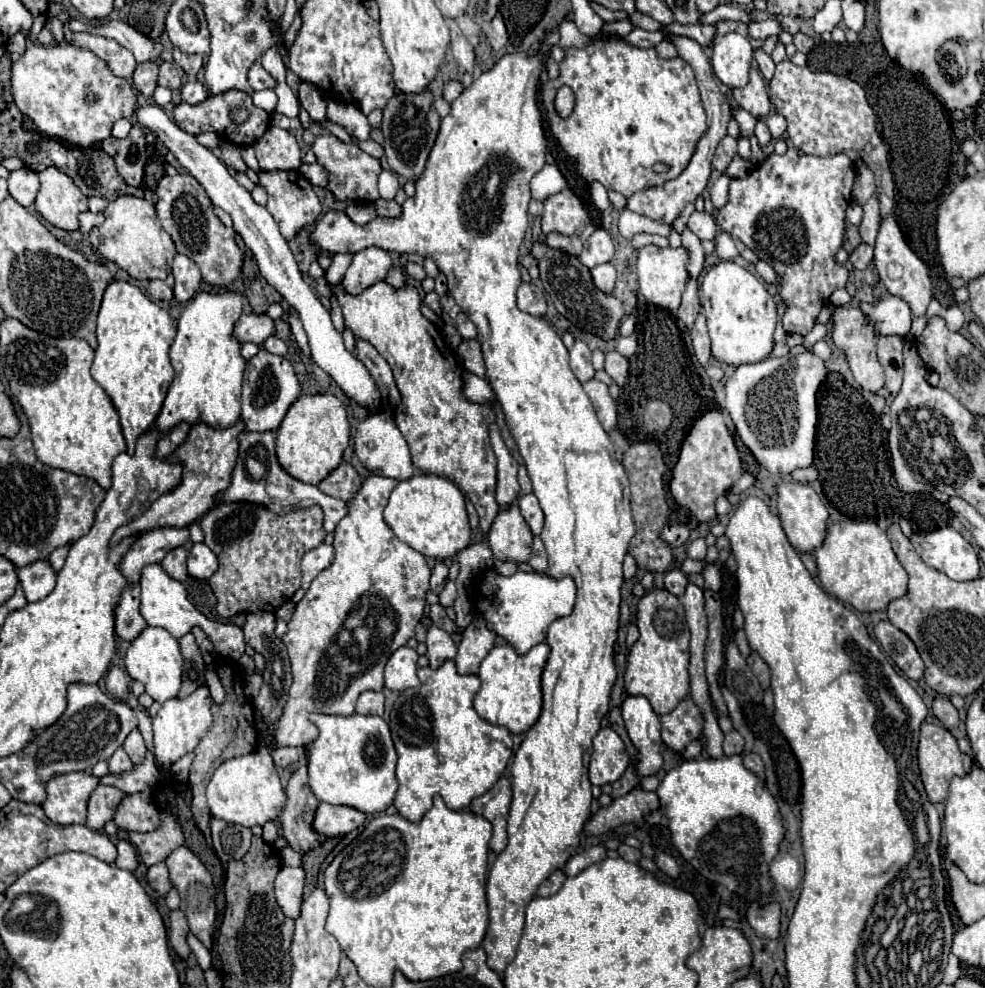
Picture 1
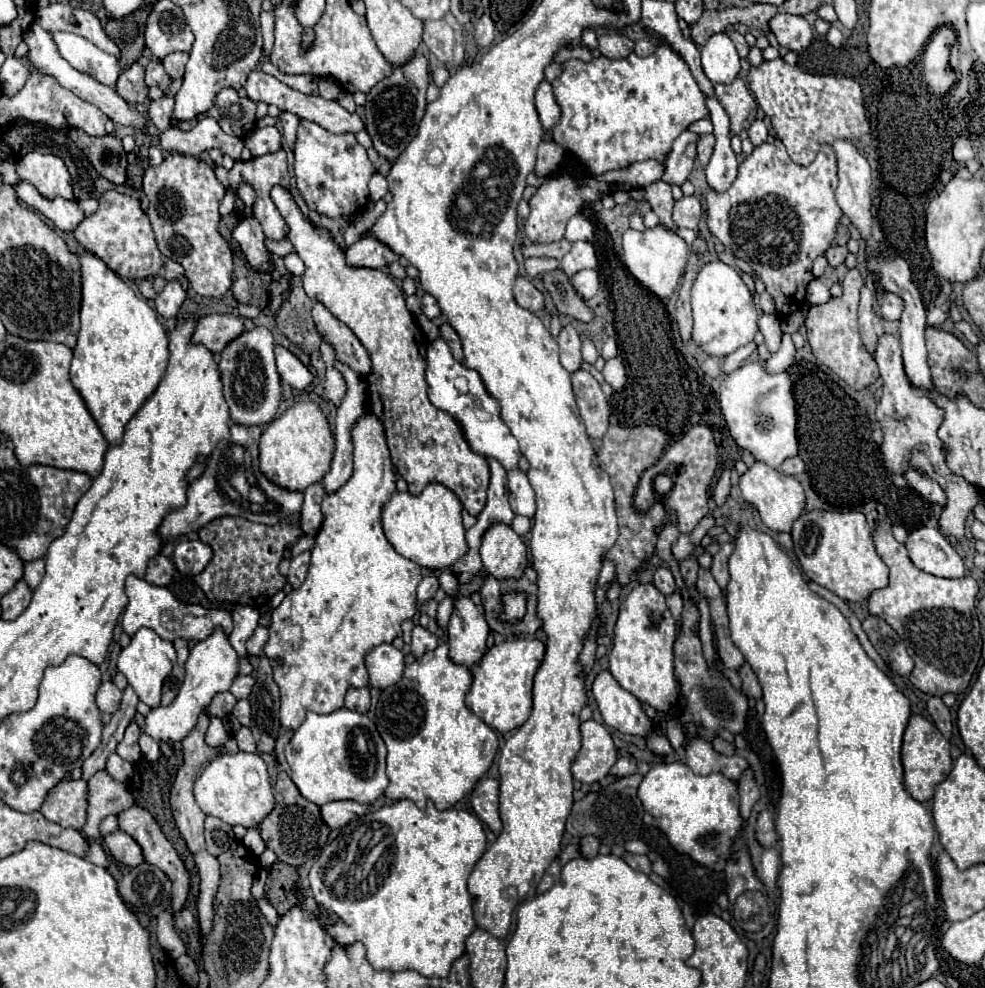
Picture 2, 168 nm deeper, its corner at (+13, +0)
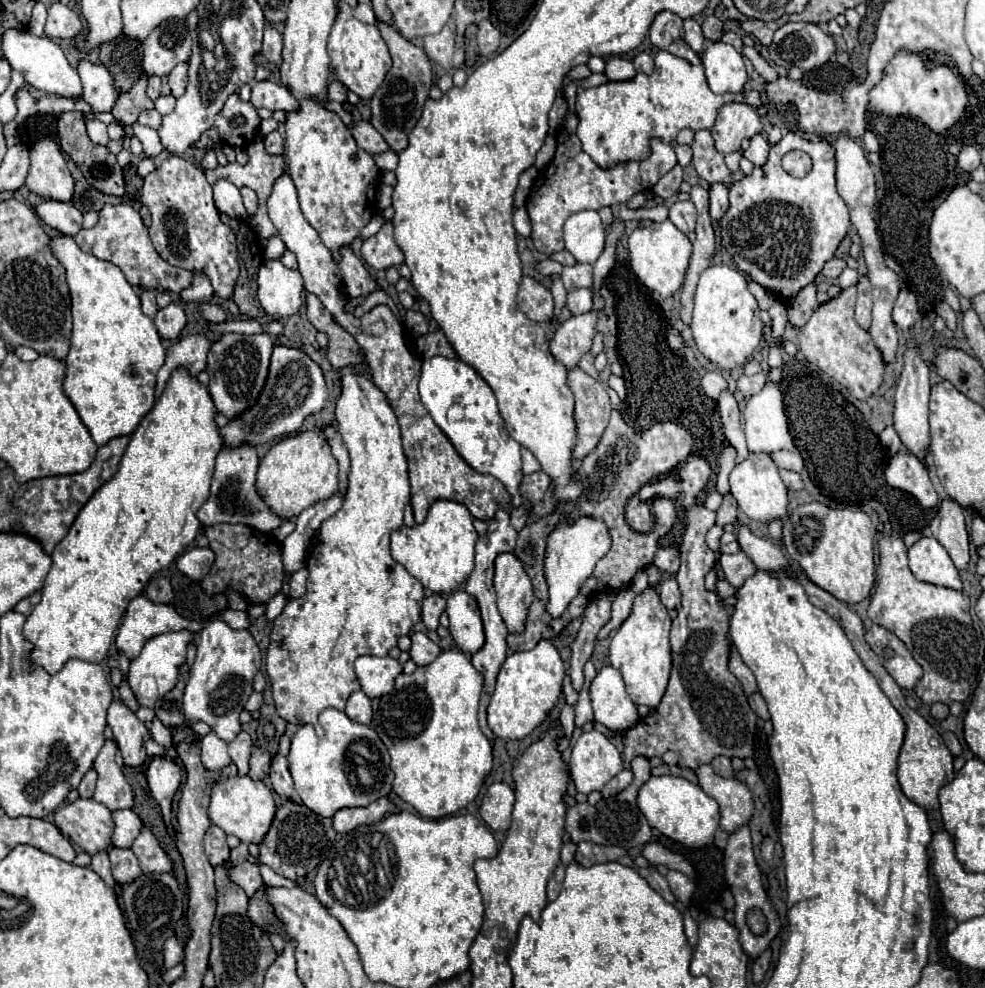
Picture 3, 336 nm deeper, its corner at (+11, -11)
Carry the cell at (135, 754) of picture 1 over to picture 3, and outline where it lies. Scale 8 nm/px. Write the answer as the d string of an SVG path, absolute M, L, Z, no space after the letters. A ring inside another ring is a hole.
M119 700L107 710L107 724L111 726L113 738L123 754L127 766L141 766L147 758L145 742L149 740L147 726Z

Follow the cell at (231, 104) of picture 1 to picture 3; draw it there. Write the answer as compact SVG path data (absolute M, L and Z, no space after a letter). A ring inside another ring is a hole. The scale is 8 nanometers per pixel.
M231 94L217 114L215 124L201 134L201 138L193 144L195 148L211 148L213 144L227 144L247 148L251 140L255 140L259 132L259 116L251 102L241 102L237 94Z

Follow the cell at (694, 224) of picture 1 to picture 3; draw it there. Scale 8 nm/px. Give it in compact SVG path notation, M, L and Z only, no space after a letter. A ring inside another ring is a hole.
M691 200L687 202L675 202L669 208L669 220L675 224L675 228L679 228L681 232L689 234L695 230L695 222L697 222L697 212Z

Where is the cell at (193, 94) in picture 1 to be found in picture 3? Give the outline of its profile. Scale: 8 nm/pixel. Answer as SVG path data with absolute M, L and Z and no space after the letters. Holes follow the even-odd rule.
M147 110L147 112L141 112L139 114L139 124L145 124L145 126L151 126L151 128L159 128L161 126L161 114L157 110Z

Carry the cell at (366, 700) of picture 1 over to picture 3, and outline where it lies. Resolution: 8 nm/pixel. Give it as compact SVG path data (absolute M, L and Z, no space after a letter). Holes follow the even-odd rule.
M353 692L349 696L345 714L351 716L351 720L359 720L359 724L371 724L371 700L365 692Z

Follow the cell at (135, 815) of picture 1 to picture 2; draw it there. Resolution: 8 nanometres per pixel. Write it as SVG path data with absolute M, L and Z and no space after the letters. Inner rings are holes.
M133 805L133 807L129 807L129 809L125 809L125 811L119 813L119 825L121 825L121 831L129 833L129 835L137 841L137 845L139 845L141 851L143 851L145 861L147 861L149 865L157 865L159 869L163 869L163 871L167 873L167 877L173 881L173 911L179 911L179 909L183 907L185 899L187 899L189 873L187 873L187 869L183 867L183 863L181 863L179 855L177 855L177 851L173 849L173 845L171 845L171 843L167 841L167 837L161 833L161 829L159 829L159 825L155 823L155 819L151 817L151 813L149 813L147 809L143 809L143 807Z

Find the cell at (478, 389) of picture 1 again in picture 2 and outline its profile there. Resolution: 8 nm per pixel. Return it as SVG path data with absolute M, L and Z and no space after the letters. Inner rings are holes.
M437 337L429 347L427 347L427 371L425 371L425 379L427 379L427 391L429 391L429 401L449 413L453 419L457 419L457 423L463 429L463 435L469 443L469 447L483 457L493 457L497 459L503 469L507 471L507 487L509 487L509 503L511 509L515 511L515 515L525 515L525 517L533 517L535 515L535 493L533 487L529 485L527 473L523 473L519 469L519 445L517 439L511 435L509 427L503 423L501 415L499 415L499 403L495 397L489 395L489 391L483 385L481 375L475 369L465 367L461 361L453 359L447 343Z

